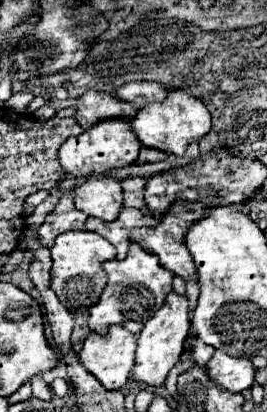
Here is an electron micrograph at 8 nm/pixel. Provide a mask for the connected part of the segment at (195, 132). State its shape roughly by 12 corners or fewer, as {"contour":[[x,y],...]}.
{"contour":[[171,89],[131,127],[145,147],[183,155],[211,131],[201,99]]}

